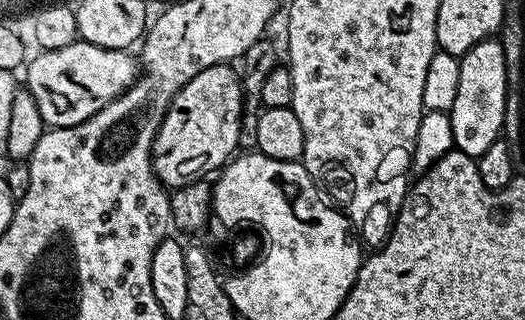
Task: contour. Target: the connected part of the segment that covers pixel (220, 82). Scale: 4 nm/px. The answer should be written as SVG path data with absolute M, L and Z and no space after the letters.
M228 64L208 66L174 96L152 147L156 175L166 188L201 181L202 176L208 176L204 174L219 171L237 153L236 145L242 142L240 117L244 115L244 88L241 75L232 68Z

